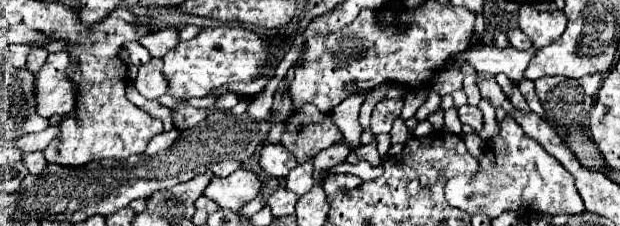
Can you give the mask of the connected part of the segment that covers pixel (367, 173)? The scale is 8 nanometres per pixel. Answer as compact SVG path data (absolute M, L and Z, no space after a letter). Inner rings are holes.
M387 156L381 158L381 163L377 167L371 166L367 161L360 161L357 165L343 162L331 168L330 171L324 173L325 178L329 173L348 173L356 175L364 181L370 181L376 179L383 174L383 161Z

